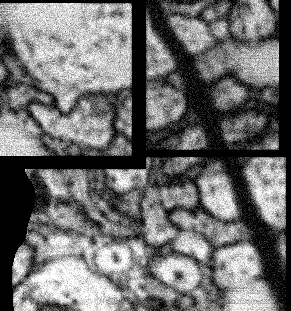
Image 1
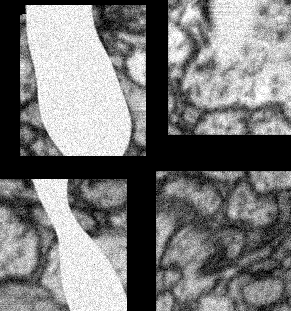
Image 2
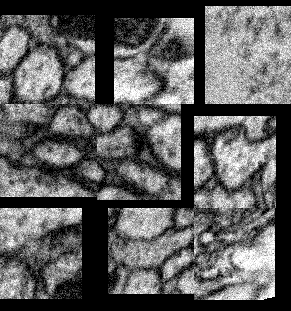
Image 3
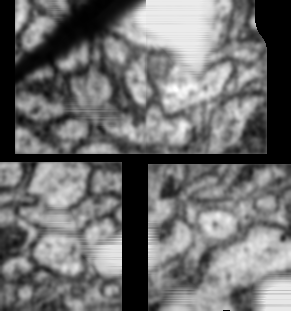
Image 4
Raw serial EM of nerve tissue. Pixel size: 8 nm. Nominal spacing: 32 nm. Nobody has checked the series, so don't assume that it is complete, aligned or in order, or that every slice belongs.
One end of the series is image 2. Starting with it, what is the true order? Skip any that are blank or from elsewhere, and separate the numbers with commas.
2, 4, 1, 3

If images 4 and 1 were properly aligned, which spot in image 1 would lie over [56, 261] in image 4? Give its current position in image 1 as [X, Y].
[241, 271]

